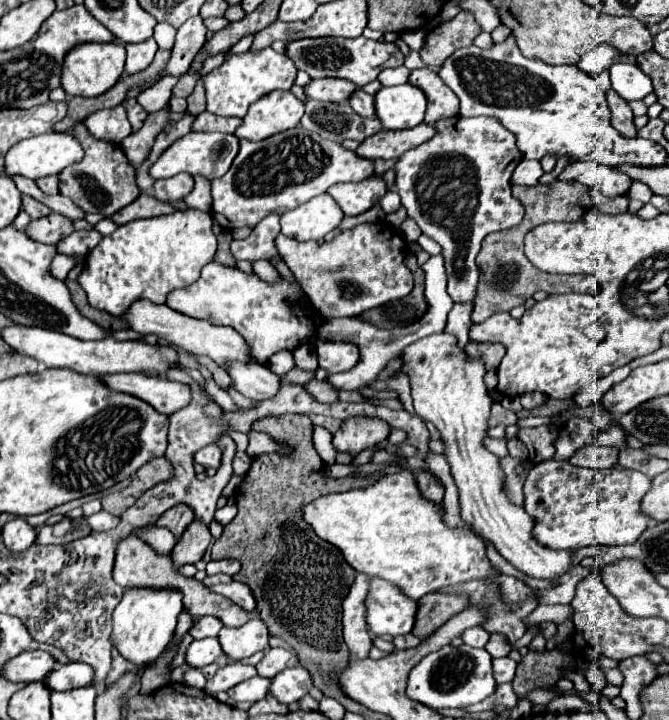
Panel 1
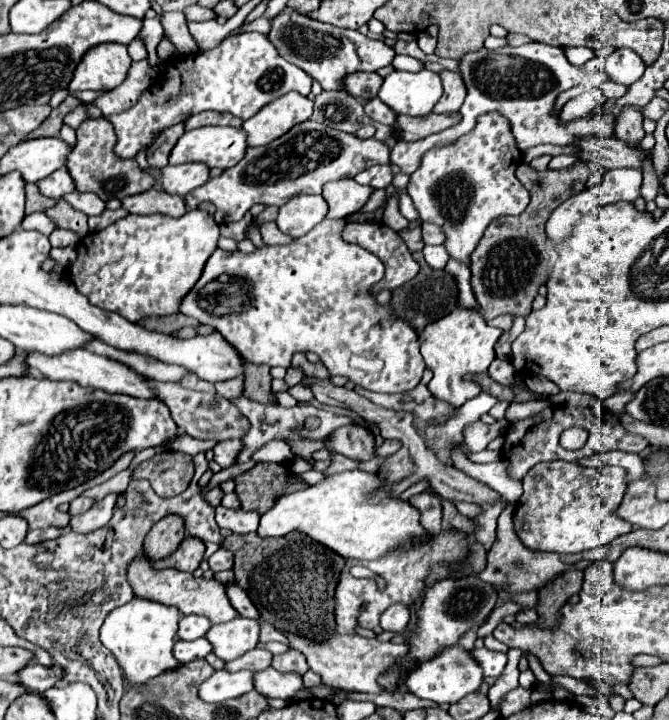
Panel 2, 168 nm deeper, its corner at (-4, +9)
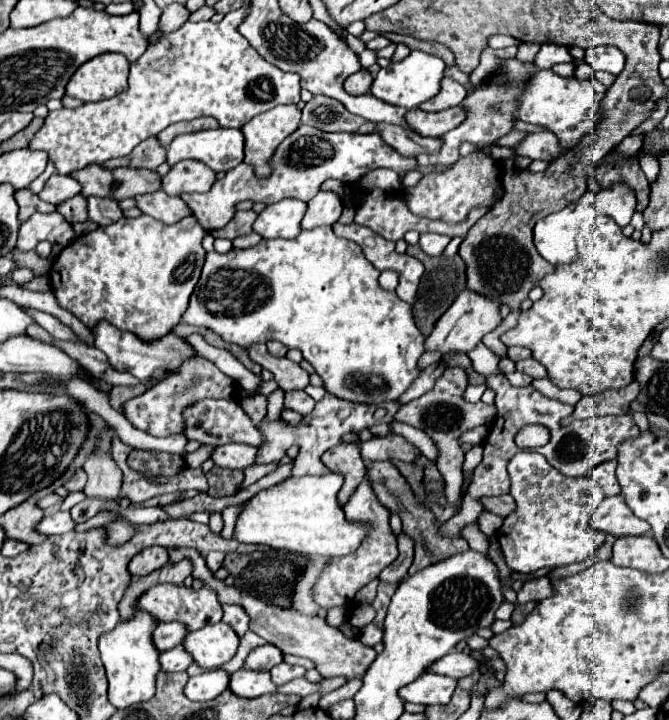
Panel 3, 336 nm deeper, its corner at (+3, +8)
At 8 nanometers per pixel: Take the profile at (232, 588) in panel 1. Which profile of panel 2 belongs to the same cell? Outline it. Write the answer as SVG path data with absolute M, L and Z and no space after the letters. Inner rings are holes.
M230 584L228 586L228 596L230 596L230 602L238 610L240 616L244 616L244 618L258 618L258 610L254 608L254 604L246 596L246 592L242 588L238 588L238 584Z

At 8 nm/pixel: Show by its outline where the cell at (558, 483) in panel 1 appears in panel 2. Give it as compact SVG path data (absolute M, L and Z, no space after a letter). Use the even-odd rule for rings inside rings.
M564 460L540 462L524 476L524 494L516 502L514 528L518 538L530 550L548 552L582 552L634 530L620 516L614 516L614 508L626 494L628 480L626 470L618 466L606 468L584 468L578 462L570 464Z

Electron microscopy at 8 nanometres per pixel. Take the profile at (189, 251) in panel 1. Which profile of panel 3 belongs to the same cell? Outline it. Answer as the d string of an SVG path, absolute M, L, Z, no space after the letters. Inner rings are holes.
M147 215L137 219L123 217L107 227L97 227L95 231L77 237L55 257L49 273L51 291L57 303L71 311L89 329L93 329L99 321L109 321L113 327L129 331L143 341L161 339L181 321L189 305L189 297L199 281L205 261L205 251L201 247L203 235L205 231L193 215L175 225L165 225Z

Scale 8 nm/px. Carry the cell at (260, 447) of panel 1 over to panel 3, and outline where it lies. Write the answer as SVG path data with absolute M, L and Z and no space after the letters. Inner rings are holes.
M357 443L335 445L323 455L323 465L329 471L339 473L343 477L343 487L339 489L339 507L343 507L349 501L351 493L365 479L365 463L363 457L359 455L359 445Z

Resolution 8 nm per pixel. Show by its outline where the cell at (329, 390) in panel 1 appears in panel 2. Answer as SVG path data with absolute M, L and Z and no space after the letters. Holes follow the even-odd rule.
M298 382L296 386L288 388L288 392L298 400L298 402L310 402L314 398L314 392L310 392L310 388L306 388L306 384Z

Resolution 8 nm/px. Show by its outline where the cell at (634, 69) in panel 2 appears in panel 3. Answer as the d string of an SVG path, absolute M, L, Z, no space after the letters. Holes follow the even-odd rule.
M607 45L585 49L583 61L591 65L593 71L609 71L613 75L619 75L625 67L625 55L619 49Z

